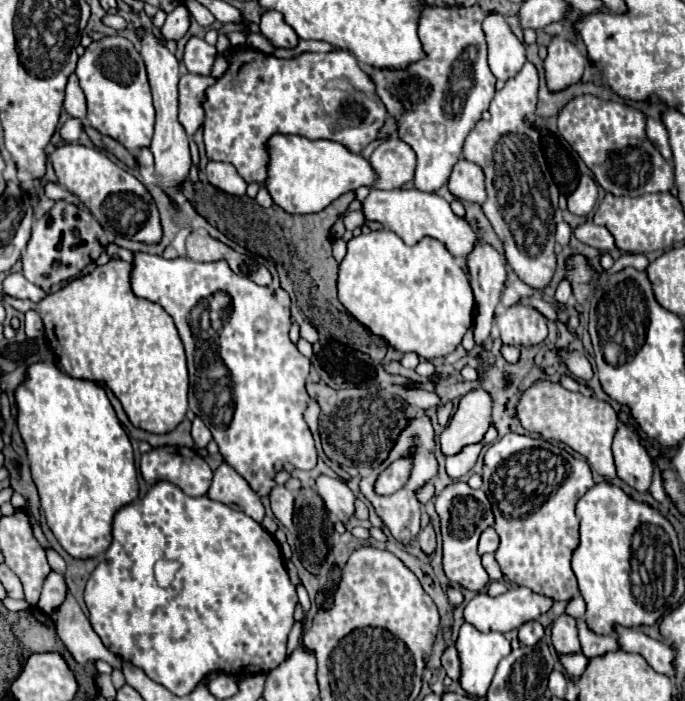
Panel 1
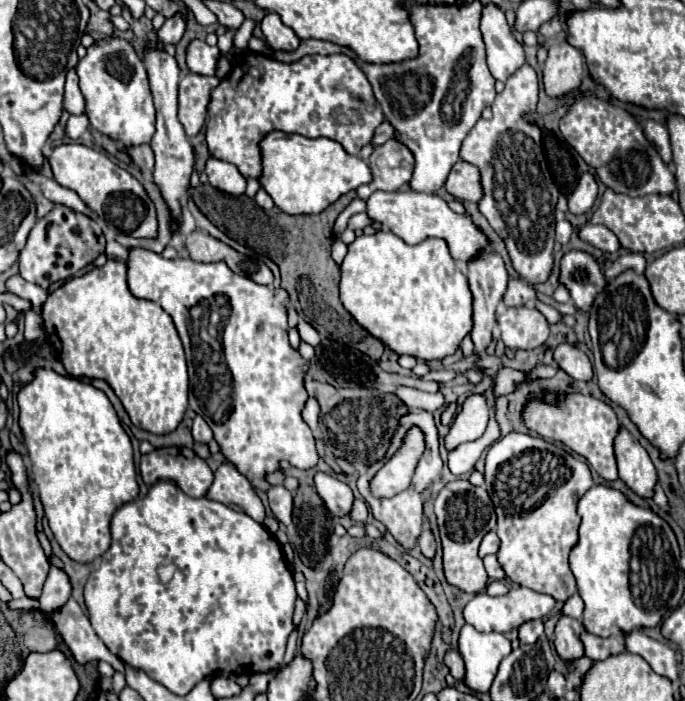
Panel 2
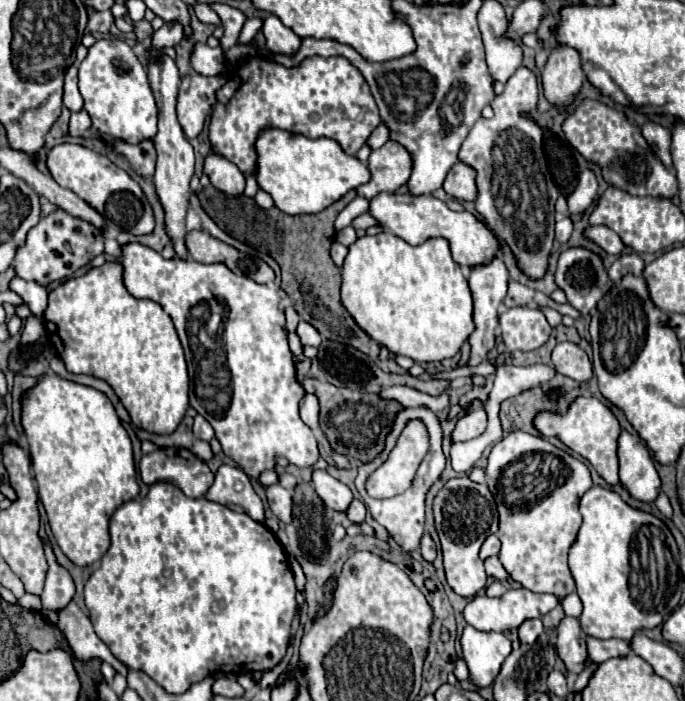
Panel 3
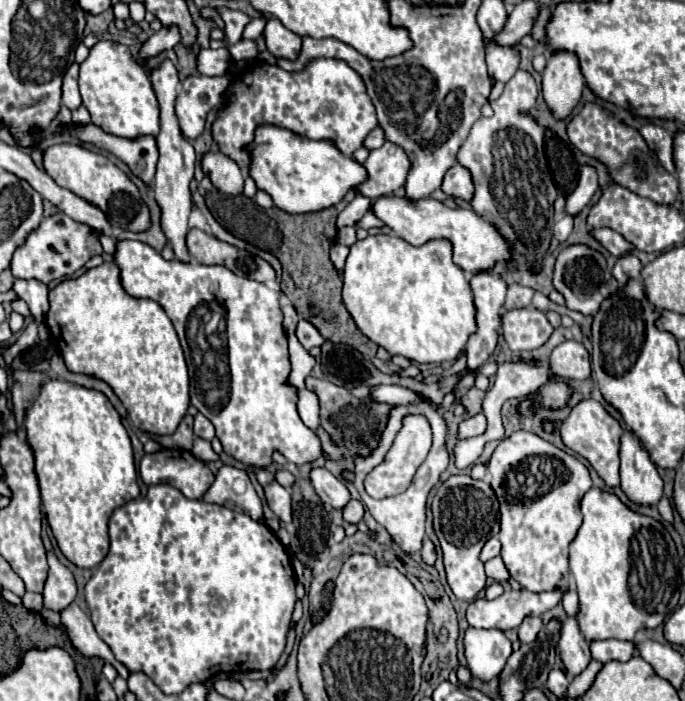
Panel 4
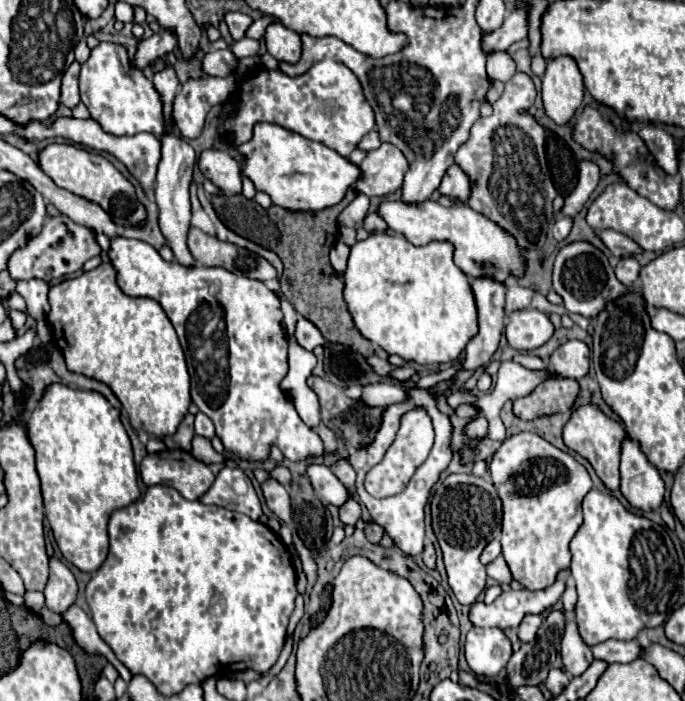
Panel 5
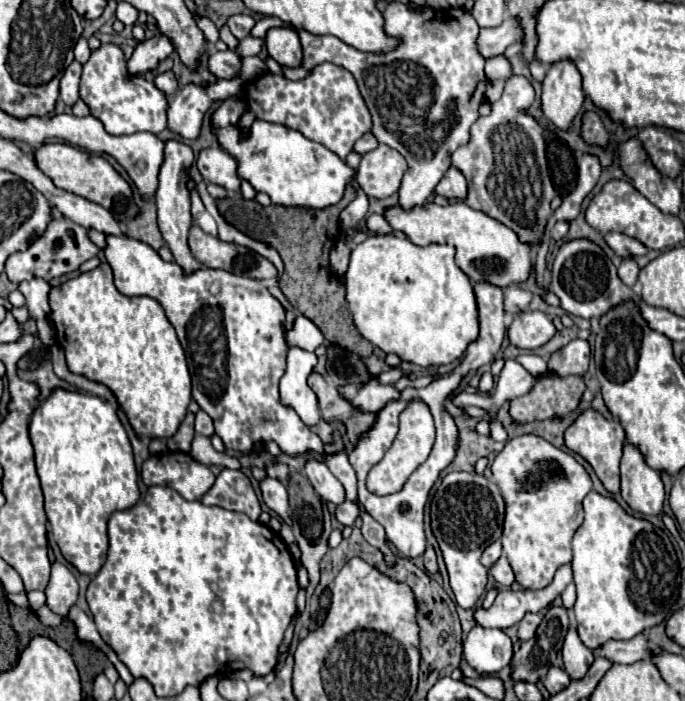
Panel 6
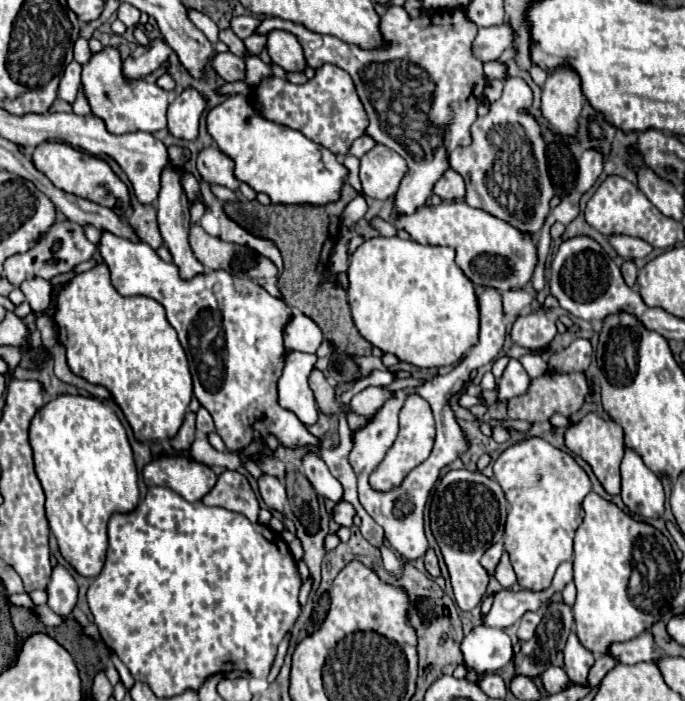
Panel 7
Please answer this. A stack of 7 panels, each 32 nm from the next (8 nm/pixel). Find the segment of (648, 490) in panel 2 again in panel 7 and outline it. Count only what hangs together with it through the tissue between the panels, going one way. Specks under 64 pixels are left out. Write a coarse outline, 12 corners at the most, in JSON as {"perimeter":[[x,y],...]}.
{"perimeter":[[630,448],[624,452],[622,500],[644,518],[664,514],[660,478]]}

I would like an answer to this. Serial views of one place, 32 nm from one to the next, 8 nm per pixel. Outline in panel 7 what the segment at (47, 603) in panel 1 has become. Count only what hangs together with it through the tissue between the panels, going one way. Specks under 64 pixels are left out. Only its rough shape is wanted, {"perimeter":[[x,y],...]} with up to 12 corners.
{"perimeter":[[56,564],[48,606],[68,618],[78,598],[72,574]]}

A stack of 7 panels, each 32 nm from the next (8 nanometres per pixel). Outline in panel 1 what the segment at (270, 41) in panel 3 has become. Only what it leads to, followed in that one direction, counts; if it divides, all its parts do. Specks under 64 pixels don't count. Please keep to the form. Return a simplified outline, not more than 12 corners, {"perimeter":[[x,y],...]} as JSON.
{"perimeter":[[266,10],[260,32],[276,48],[292,48],[296,32],[284,24],[284,16]]}

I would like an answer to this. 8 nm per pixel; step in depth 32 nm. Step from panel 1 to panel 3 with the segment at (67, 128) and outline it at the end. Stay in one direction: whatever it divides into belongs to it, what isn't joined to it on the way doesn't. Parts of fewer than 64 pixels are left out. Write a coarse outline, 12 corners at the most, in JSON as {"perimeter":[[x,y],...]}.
{"perimeter":[[86,110],[70,116],[68,134],[82,136],[92,124]]}

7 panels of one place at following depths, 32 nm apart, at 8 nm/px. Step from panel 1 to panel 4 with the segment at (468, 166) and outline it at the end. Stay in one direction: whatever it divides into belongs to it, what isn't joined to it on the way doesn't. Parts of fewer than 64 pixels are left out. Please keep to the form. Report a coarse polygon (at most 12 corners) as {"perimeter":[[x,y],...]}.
{"perimeter":[[454,164],[442,190],[456,200],[472,200],[472,174]]}

